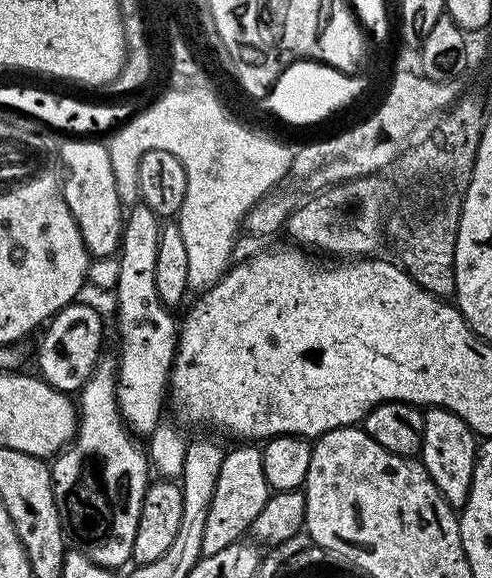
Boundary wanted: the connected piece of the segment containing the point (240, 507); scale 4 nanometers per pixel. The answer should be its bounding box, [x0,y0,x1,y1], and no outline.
[202,443,270,555]

